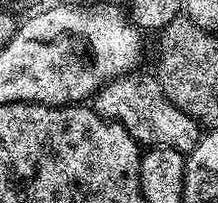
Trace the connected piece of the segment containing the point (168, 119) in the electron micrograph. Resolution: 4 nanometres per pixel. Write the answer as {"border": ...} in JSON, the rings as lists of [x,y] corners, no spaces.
{"border":[[[140,73],[125,74],[124,77],[115,78],[101,86],[91,99],[92,109],[98,116],[126,128],[126,132],[130,132],[132,139],[141,147],[165,146],[187,156],[200,143],[200,123],[195,122],[186,112],[182,112],[182,108],[174,105],[162,92],[159,82]]]}

